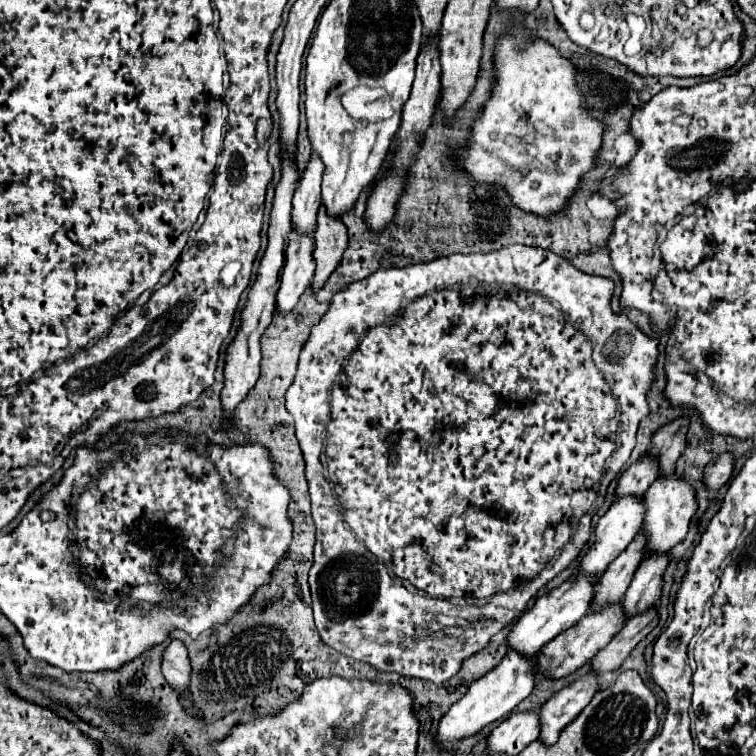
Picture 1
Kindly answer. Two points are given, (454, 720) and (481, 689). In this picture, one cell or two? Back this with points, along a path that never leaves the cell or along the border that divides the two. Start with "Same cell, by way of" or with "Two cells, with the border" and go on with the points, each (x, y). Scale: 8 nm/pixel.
Same cell, by way of (459, 718)

